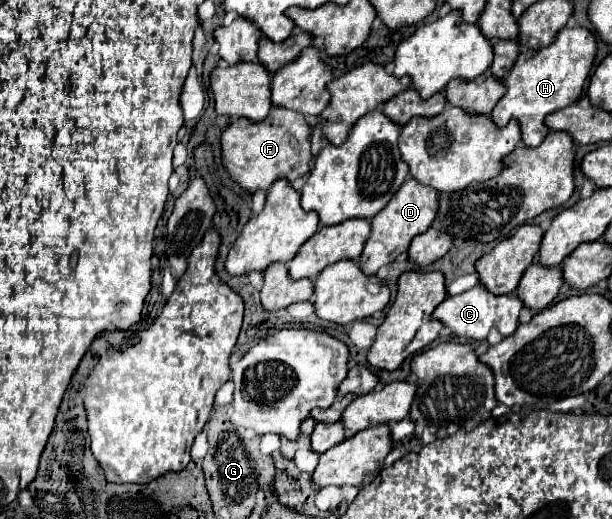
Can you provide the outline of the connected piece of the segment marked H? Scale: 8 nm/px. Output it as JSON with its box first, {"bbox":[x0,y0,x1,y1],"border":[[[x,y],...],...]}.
{"bbox":[490,28,596,148],"border":[[[562,28],[554,38],[554,42],[538,52],[522,48],[510,74],[504,78],[506,92],[494,106],[490,118],[496,120],[498,126],[508,124],[510,118],[518,120],[524,146],[536,148],[548,134],[544,118],[578,100],[584,82],[590,76],[594,58],[596,58],[596,38],[586,28]]]}

